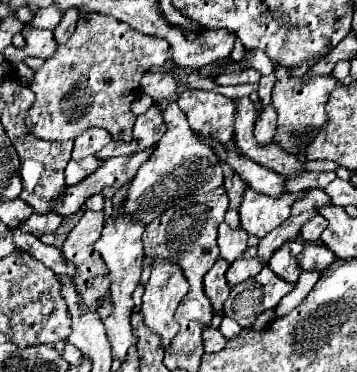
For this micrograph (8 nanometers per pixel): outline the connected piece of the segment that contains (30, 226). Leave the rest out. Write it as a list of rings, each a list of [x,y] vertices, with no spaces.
[[[33,213],[27,221],[23,221],[23,225],[21,225],[21,231],[23,233],[31,233],[31,235],[35,235],[35,237],[41,237],[41,235],[45,235],[45,233],[55,233],[57,231],[57,227],[61,225],[61,217],[57,215],[57,213],[43,213],[43,215],[37,215],[37,213]]]

